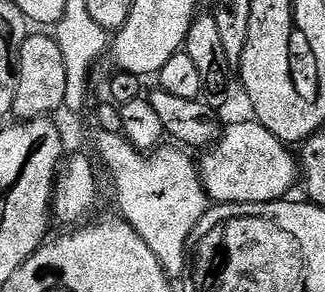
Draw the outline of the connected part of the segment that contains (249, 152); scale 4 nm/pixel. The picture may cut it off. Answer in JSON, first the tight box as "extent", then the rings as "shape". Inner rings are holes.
{"extent":[197,121,300,204],"shape":[[[257,121],[250,123],[230,123],[221,128],[217,143],[205,152],[197,164],[198,178],[206,191],[207,200],[215,204],[223,203],[276,203],[287,198],[286,195],[300,179],[300,163],[287,144],[281,143],[276,136],[268,133],[264,125]]]}

